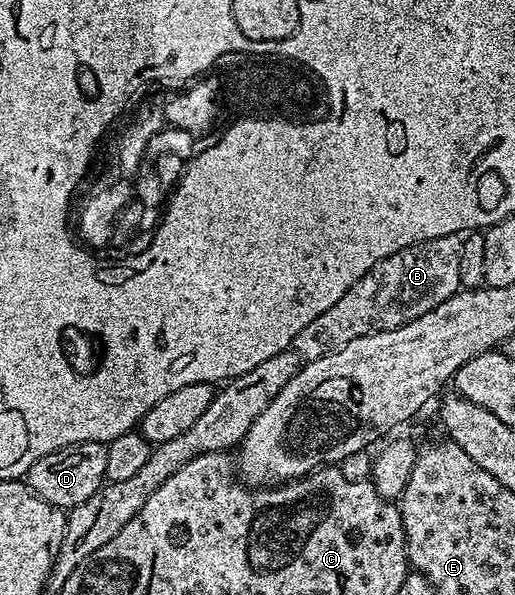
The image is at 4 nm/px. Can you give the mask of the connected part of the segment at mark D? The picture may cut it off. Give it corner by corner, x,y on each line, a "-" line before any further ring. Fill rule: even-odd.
99,442
85,444
68,444
65,448
55,450
43,458
39,458
25,473
24,483
29,485
43,502
56,508
70,509
87,502
91,494
95,494
106,483
107,447

